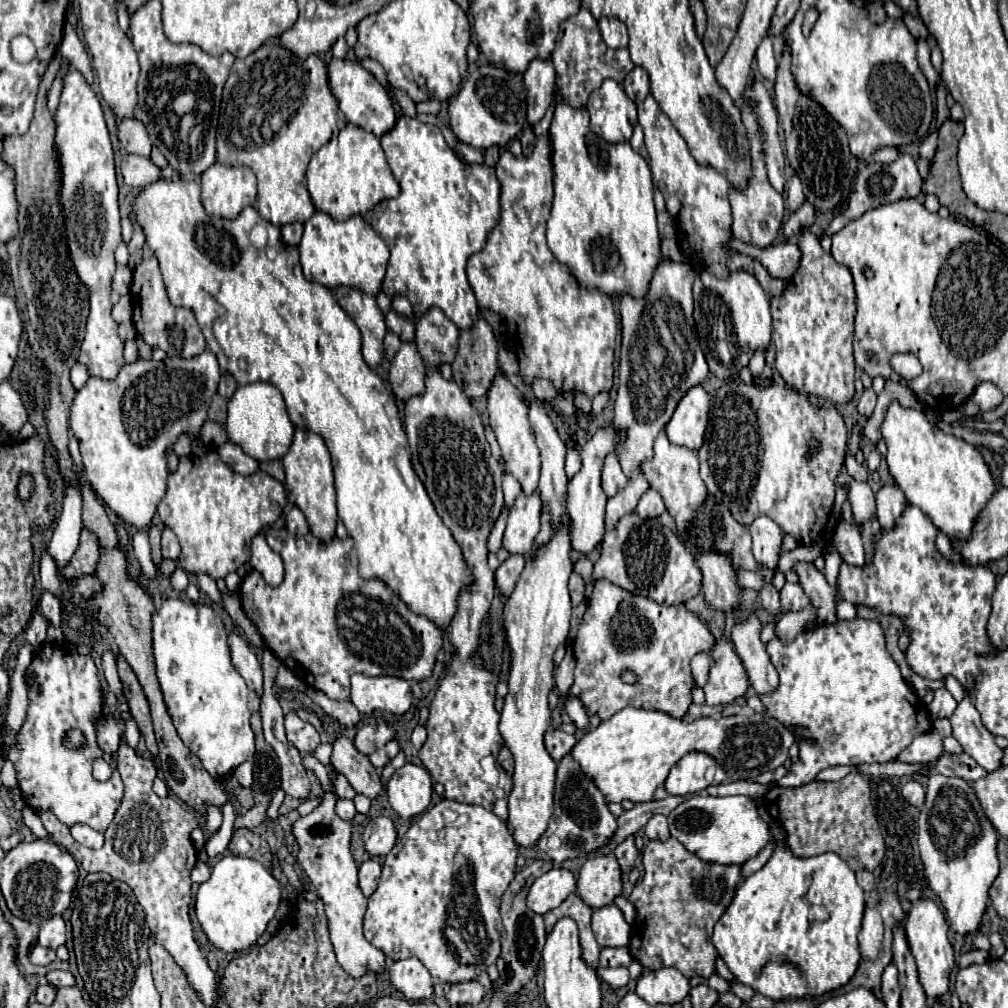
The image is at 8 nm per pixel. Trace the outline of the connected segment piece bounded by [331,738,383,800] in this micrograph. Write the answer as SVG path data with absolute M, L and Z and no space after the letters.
M337 738L333 742L331 764L341 774L345 774L345 778L355 788L355 792L359 792L371 800L383 792L383 784L381 784L379 774L375 772L373 764L369 762L367 756L357 752L357 748L353 746L353 742L349 738Z

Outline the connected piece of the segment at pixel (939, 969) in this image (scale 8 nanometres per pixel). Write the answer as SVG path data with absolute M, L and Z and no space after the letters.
M921 898L919 902L913 904L913 908L907 914L905 936L909 942L911 954L915 956L915 962L917 962L919 984L923 986L927 998L933 998L933 1000L941 998L949 990L949 976L951 976L951 970L955 968L955 954L949 940L949 926L947 926L945 914L935 902L931 902L929 898Z

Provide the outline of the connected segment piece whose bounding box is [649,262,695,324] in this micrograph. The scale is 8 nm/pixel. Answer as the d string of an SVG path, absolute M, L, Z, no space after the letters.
M661 262L653 274L651 288L657 290L657 300L671 298L673 302L679 302L687 324L693 324L693 298L691 298L691 286L695 280L695 272L687 264L675 264L675 262Z

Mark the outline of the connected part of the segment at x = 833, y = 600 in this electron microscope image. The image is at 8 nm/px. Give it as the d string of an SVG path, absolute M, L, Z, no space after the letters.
M801 562L795 566L795 572L799 574L799 584L803 586L807 598L811 600L815 612L817 612L817 622L819 624L837 624L837 588L827 582L827 578L815 570L813 564Z

